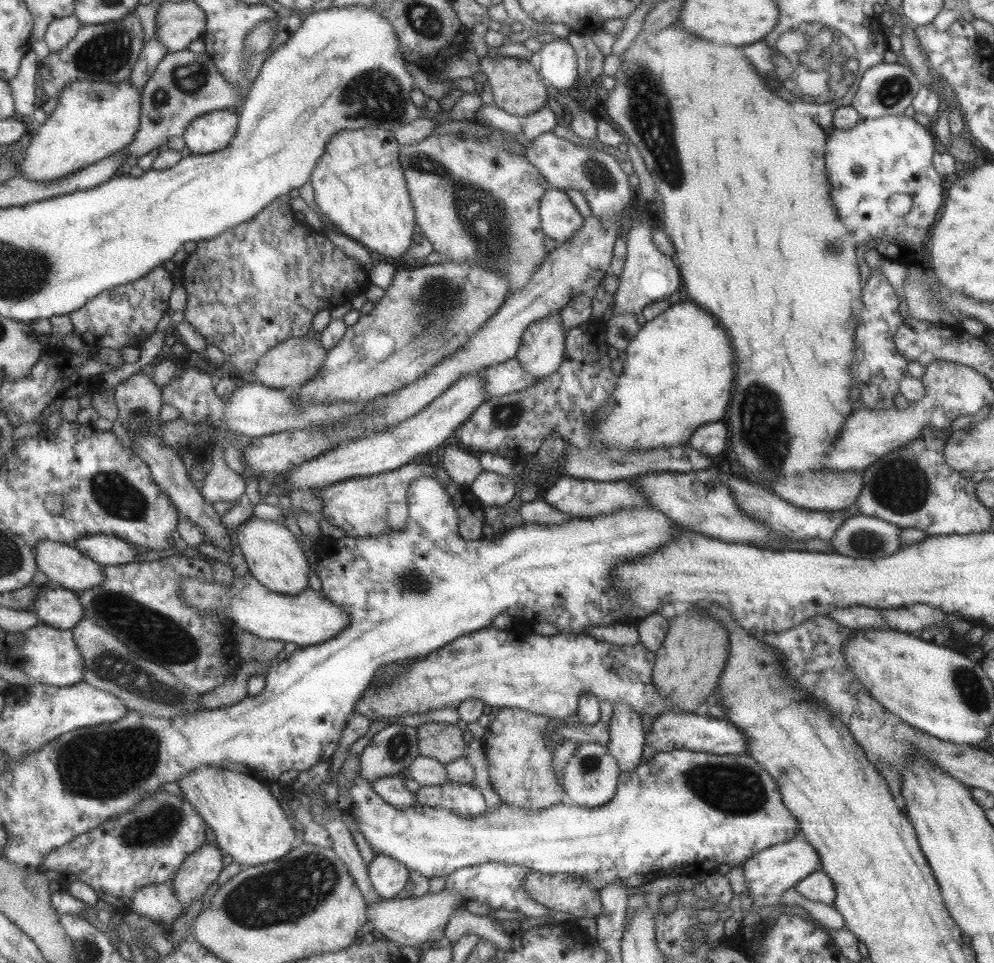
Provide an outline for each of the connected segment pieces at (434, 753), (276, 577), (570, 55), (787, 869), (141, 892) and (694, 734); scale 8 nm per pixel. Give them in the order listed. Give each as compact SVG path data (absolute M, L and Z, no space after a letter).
M424 722L417 728L418 754L448 765L466 754L463 731L456 725Z
M252 516L232 529L232 535L234 543L242 549L249 572L265 587L280 594L292 595L300 594L309 588L312 556L304 552L299 540L283 522Z
M558 38L543 44L539 50L539 75L551 89L567 90L579 75L577 56L568 39Z
M800 832L796 834L792 841L762 850L762 852L754 854L745 863L741 864L749 894L752 895L754 901L751 906L753 913L748 913L741 921L739 927L739 934L741 934L744 941L751 942L754 938L755 926L764 923L759 917L757 910L761 910L763 906L781 903L783 897L790 894L803 878L819 870L820 864L821 860L818 857L818 853L814 851L814 847L804 839Z
M170 882L141 886L132 895L131 908L132 912L149 916L153 921L166 925L184 914Z
M666 712L654 717L650 732L646 732L646 745L653 746L658 753L672 750L688 750L712 754L748 755L746 735L737 726L725 719L709 716L707 713Z

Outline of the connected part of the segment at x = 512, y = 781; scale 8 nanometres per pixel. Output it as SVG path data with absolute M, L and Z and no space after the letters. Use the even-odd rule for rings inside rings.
M504 707L486 727L486 736L481 741L490 765L490 784L502 801L521 809L542 810L562 802L568 802L565 788L562 783L558 784L556 774L554 774L554 754L546 748L546 728L551 721L551 718L542 716L542 714L532 714L526 710L520 711L518 708Z

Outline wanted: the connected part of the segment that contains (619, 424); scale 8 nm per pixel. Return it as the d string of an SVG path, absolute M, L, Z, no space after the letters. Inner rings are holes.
M691 300L686 302L678 302L678 304L671 304L662 314L656 316L652 320L647 320L644 326L637 332L634 340L628 345L626 349L628 354L624 363L624 370L619 376L616 390L606 404L598 407L592 416L589 416L589 425L594 425L597 430L597 437L603 442L602 447L607 449L618 450L648 450L658 447L678 446L689 442L692 433L707 422L720 421L720 418L728 412L730 400L732 400L732 386L734 386L734 378L736 378L736 364L734 364L734 350L732 350L732 342L728 338L728 334L724 332L724 328L716 322L716 318L712 314L708 314L706 310L702 310L699 304Z

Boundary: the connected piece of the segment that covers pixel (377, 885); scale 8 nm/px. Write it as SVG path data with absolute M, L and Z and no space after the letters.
M375 854L368 864L371 885L384 899L394 898L410 880L409 868L386 854Z

